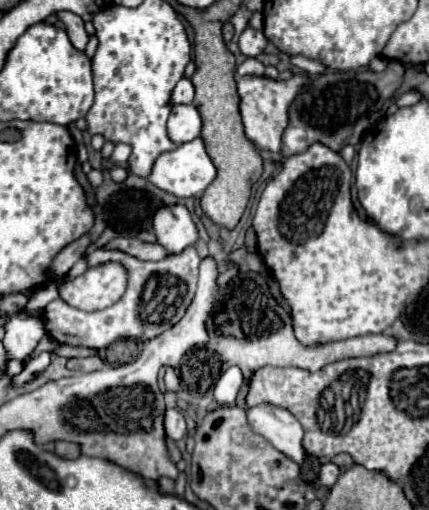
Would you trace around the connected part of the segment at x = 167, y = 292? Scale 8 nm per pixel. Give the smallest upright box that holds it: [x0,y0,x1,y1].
[43,247,199,349]

